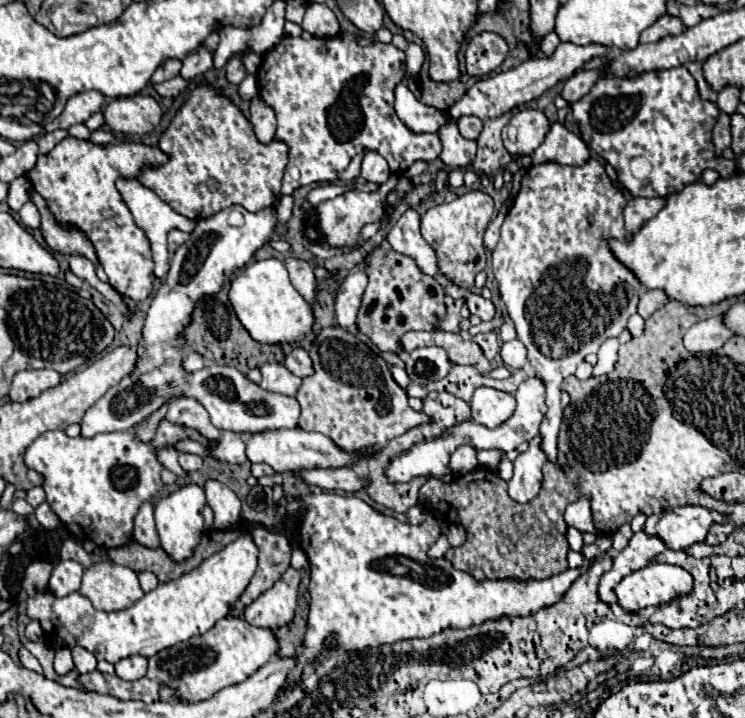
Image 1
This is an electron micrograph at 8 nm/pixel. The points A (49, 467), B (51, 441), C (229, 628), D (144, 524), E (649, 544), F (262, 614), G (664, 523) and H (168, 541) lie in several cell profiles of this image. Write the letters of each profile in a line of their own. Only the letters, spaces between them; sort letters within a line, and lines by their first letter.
A B
C
D
E
F
G
H

